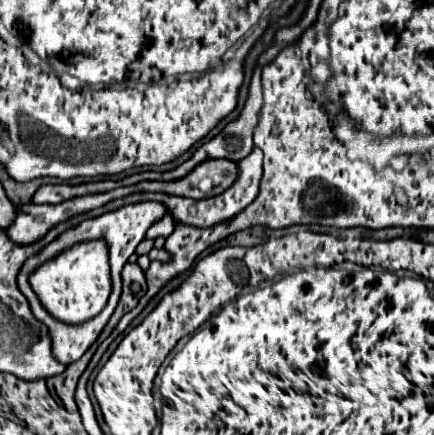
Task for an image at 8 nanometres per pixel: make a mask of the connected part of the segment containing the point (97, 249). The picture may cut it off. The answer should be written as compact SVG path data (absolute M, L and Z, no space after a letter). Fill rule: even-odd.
M82 241L34 269L30 273L30 287L52 317L58 317L58 321L66 321L66 325L80 325L82 321L90 321L92 317L96 317L106 307L110 295L108 261L110 253L104 241Z

